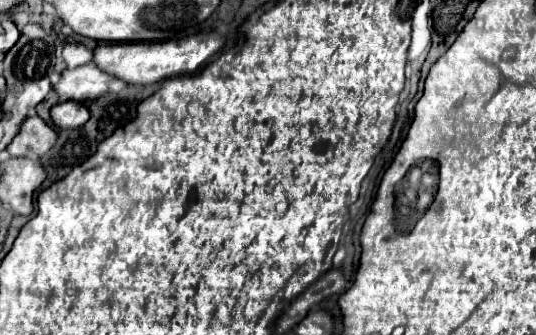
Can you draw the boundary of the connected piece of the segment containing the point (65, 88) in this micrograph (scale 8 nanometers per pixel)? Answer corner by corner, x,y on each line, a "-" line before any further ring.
89,62
73,70
69,68
63,70
61,80
53,86
53,90
61,102
63,100
87,102
87,100
95,100
101,94
105,94
109,80
113,80
113,76
97,70
97,66

